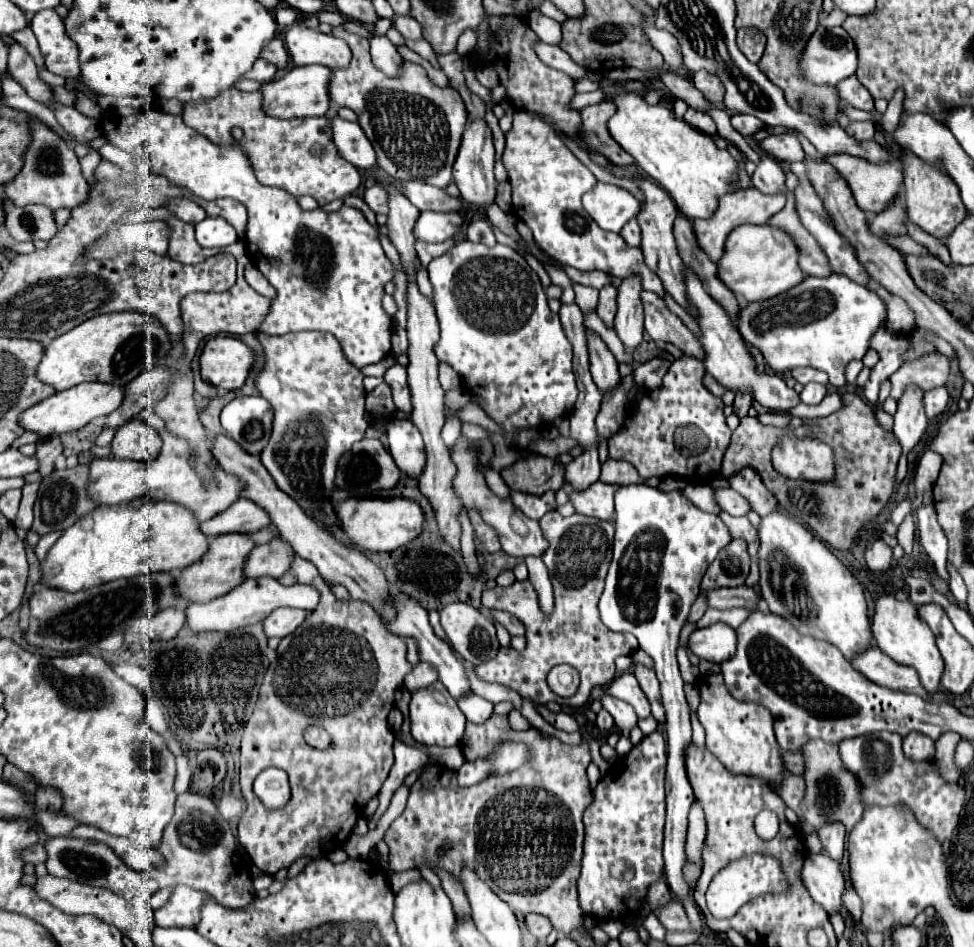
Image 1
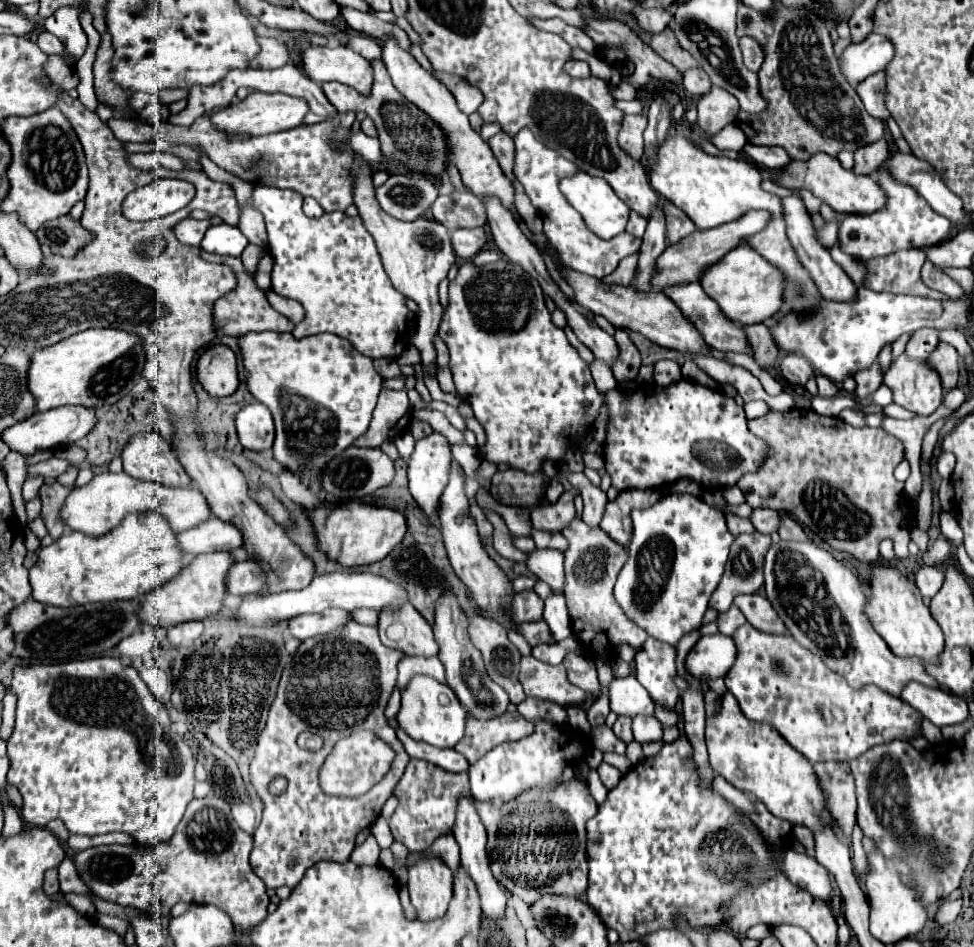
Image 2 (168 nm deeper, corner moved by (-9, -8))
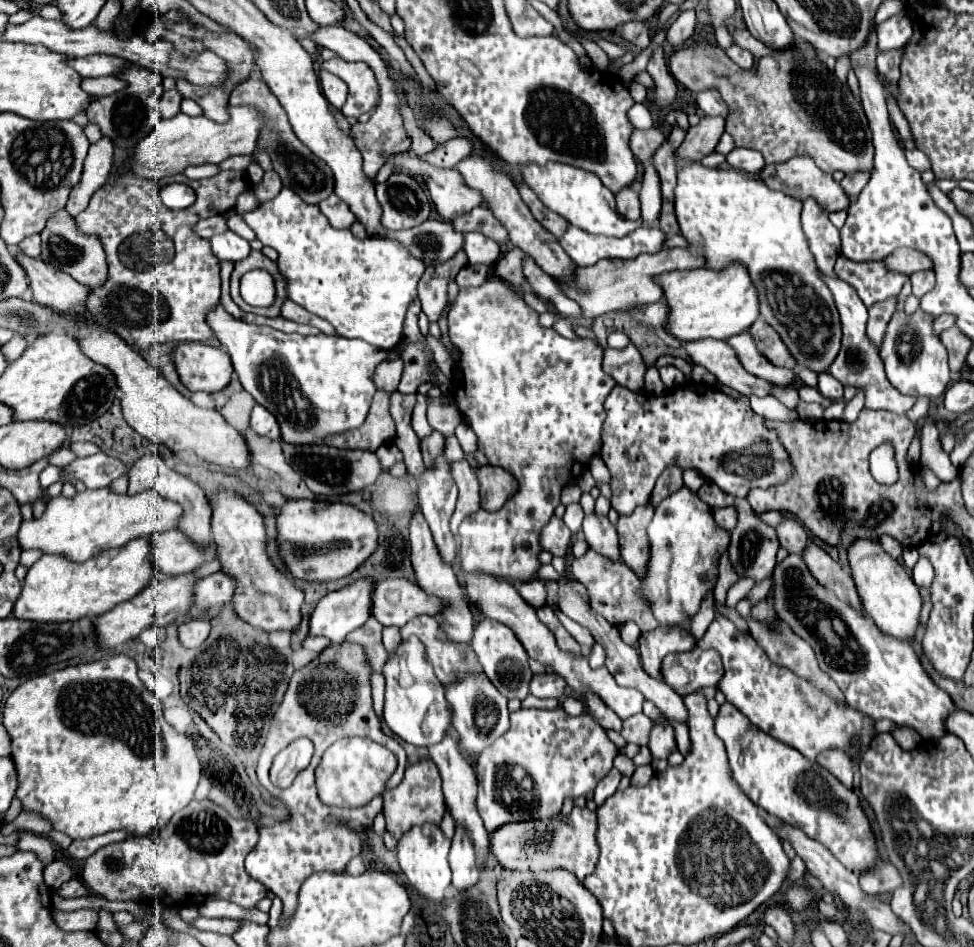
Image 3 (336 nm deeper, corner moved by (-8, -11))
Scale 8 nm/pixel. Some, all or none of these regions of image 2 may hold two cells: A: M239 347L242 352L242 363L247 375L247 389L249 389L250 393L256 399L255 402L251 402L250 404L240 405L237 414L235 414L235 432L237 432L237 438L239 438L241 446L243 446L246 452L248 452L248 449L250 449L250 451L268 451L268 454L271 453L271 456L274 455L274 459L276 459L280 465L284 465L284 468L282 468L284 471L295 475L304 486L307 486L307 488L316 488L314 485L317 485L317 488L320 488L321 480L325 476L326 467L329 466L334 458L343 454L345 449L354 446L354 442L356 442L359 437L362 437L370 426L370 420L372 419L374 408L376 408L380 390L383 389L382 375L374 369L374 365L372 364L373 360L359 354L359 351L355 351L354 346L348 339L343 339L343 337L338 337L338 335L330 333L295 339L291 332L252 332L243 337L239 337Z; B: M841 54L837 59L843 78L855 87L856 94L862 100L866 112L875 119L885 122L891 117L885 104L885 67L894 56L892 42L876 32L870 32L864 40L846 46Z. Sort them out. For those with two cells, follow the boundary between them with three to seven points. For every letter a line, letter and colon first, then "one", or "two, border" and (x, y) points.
A: two, border (256, 401), (261, 402), (269, 410), (273, 418), (274, 440), (271, 453)
B: two, border (884, 70), (882, 69), (871, 74), (854, 86)

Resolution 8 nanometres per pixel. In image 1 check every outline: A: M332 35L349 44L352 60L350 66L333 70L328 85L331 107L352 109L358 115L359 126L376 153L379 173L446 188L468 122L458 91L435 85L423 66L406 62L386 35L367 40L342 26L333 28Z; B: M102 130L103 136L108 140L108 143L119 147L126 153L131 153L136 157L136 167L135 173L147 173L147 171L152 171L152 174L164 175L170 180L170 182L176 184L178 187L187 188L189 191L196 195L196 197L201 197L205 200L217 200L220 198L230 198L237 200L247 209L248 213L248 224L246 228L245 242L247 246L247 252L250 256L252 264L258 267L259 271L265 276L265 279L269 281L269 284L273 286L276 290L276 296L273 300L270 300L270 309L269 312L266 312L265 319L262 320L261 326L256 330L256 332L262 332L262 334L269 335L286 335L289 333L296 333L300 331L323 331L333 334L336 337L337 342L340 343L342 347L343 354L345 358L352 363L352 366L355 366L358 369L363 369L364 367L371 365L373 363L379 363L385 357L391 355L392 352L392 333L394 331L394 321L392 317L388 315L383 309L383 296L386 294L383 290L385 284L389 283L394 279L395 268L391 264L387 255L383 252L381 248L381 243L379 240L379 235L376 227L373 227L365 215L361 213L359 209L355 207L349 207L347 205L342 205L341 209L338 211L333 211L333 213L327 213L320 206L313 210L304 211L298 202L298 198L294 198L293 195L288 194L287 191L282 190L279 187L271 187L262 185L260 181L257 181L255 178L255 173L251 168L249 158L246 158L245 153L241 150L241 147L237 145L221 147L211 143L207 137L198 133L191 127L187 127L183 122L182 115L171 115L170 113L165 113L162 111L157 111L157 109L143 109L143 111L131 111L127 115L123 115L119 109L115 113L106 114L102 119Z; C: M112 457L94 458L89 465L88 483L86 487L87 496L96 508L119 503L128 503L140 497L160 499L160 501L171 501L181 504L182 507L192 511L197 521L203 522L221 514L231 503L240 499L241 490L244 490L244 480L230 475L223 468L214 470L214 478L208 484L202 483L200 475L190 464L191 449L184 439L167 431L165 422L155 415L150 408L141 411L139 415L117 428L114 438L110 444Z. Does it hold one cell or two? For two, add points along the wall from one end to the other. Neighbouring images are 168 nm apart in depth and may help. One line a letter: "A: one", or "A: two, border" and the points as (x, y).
A: two, border (370, 40), (371, 60), (385, 74), (397, 76), (405, 61)
B: one
C: two, border (134, 418), (147, 421), (157, 431), (162, 440), (158, 455), (150, 462), (112, 456)

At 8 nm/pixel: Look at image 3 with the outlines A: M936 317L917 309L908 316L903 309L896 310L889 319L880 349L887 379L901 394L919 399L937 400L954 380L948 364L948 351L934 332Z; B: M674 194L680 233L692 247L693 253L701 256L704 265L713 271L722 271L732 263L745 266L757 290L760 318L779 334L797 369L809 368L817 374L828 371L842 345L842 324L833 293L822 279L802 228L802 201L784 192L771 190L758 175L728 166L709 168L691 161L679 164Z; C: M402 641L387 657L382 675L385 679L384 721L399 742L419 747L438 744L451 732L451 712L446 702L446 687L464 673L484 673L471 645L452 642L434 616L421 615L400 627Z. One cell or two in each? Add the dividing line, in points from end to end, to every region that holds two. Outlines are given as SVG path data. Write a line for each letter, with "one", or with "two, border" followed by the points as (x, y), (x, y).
A: one
B: one
C: two, border (402, 641), (414, 635), (424, 645), (425, 655), (433, 668), (434, 675), (445, 687)

